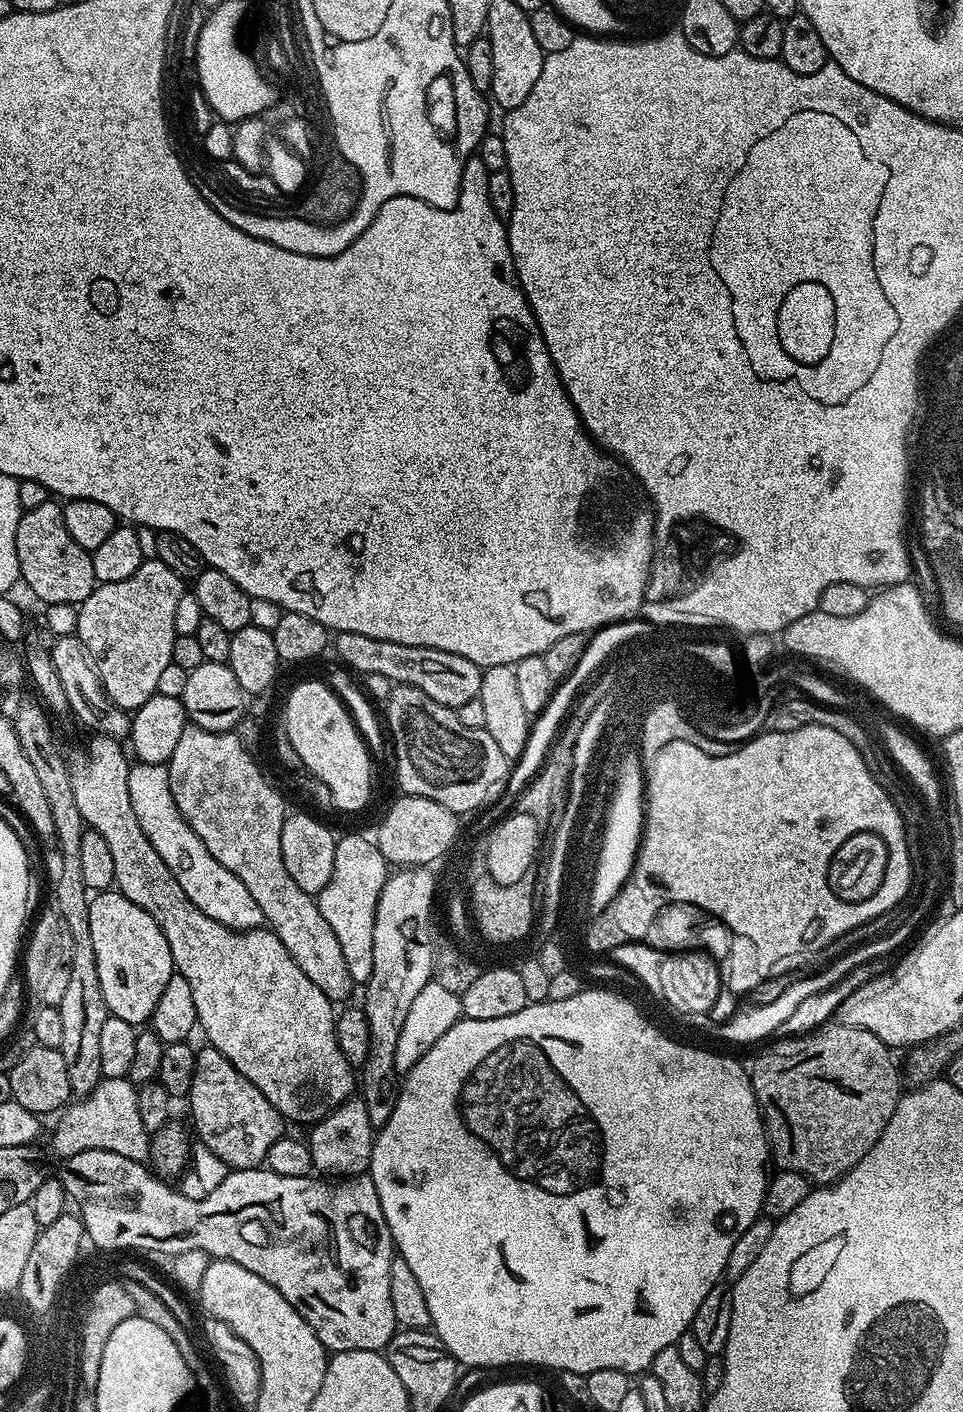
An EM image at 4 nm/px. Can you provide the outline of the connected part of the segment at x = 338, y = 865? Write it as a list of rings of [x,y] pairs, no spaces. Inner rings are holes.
[[[341,835],[336,842],[334,850],[334,874],[330,874],[330,882],[326,882],[324,889],[318,894],[318,903],[322,910],[322,918],[326,918],[326,922],[330,922],[330,930],[334,930],[335,936],[338,938],[339,944],[342,946],[342,955],[346,958],[346,970],[350,970],[350,978],[353,985],[364,986],[371,978],[371,970],[374,967],[374,922],[376,907],[379,902],[379,895],[382,894],[383,884],[386,883],[390,875],[390,865],[384,856],[378,850],[375,839],[364,836],[343,836]]]

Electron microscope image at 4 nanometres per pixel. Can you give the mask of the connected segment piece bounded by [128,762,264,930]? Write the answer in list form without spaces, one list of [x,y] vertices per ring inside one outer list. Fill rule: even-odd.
[[[133,763],[128,770],[128,785],[130,786],[130,806],[138,818],[138,826],[150,838],[154,850],[162,854],[162,862],[172,871],[174,878],[178,878],[178,886],[214,922],[222,922],[222,926],[247,930],[259,928],[264,924],[264,915],[254,902],[250,890],[206,850],[202,838],[194,834],[194,830],[182,818],[178,806],[174,802],[174,794],[170,794],[170,778],[164,764]]]

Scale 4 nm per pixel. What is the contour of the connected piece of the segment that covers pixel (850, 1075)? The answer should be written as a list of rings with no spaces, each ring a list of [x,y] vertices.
[[[827,1022],[801,1036],[773,1039],[768,1045],[769,1048],[758,1053],[756,1061],[750,1064],[750,1075],[756,1101],[760,1103],[760,1114],[764,1118],[771,1159],[777,1169],[802,1174],[813,1185],[835,1184],[851,1168],[858,1166],[866,1154],[870,1154],[874,1142],[882,1138],[882,1130],[886,1130],[886,1122],[890,1122],[898,1106],[902,1095],[902,1072],[892,1061],[893,1049],[870,1030],[835,1022]]]

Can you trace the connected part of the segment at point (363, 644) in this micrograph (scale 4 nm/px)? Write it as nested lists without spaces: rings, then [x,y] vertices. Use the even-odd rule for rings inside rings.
[[[349,632],[335,633],[334,648],[335,644],[337,658],[346,667],[360,672],[361,677],[382,674],[383,677],[392,680],[393,685],[414,686],[418,690],[422,690],[422,694],[426,694],[426,698],[453,710],[479,697],[482,686],[482,670],[474,662],[470,662],[470,658],[462,658],[458,654],[450,654],[446,650],[434,650],[422,646],[402,646],[402,642],[382,642],[382,638],[366,638],[366,634],[350,634]]]

